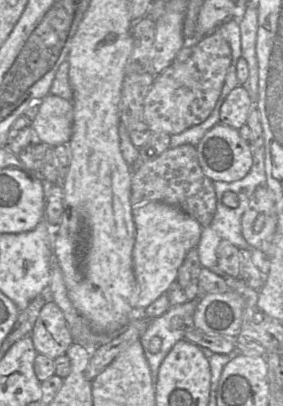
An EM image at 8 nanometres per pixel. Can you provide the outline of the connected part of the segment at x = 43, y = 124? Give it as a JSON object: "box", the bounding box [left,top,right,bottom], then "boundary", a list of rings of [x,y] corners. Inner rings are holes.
{"box":[31,95,73,145],"boundary":[[[47,95],[39,105],[31,127],[34,138],[45,145],[68,145],[73,127],[72,102],[56,95]]]}

